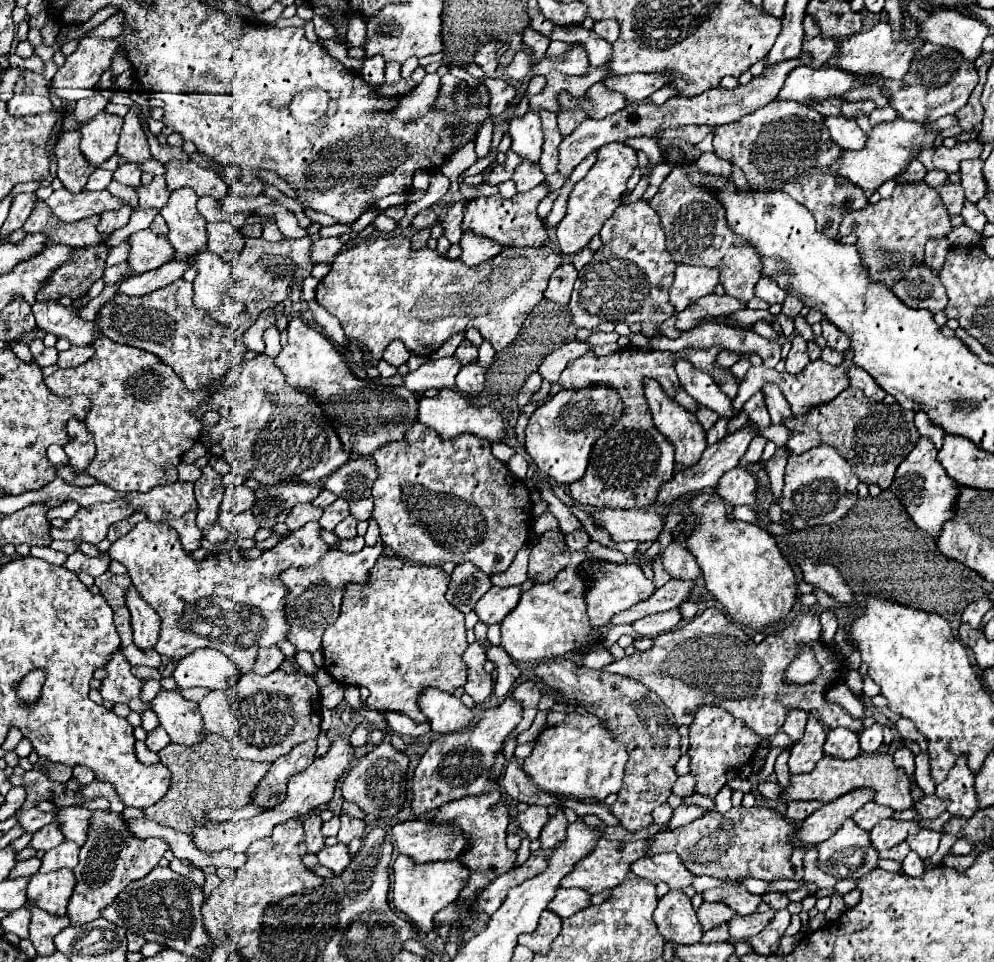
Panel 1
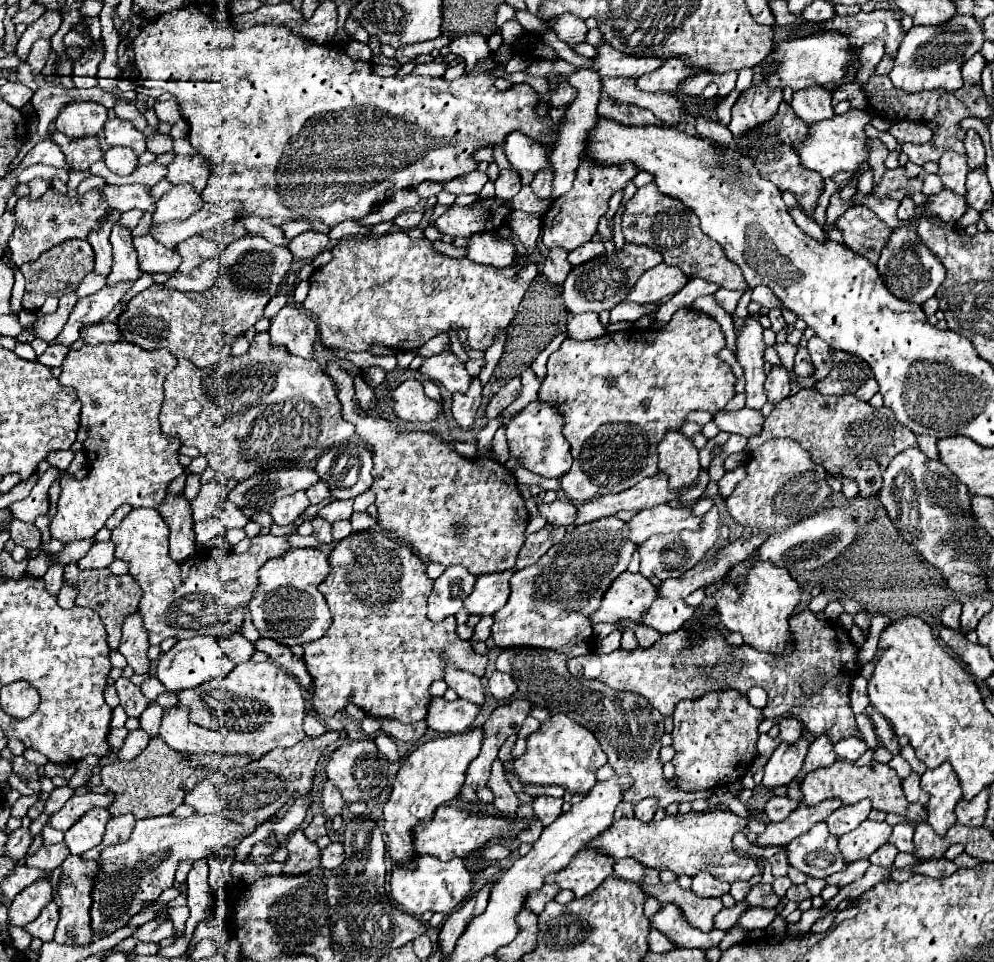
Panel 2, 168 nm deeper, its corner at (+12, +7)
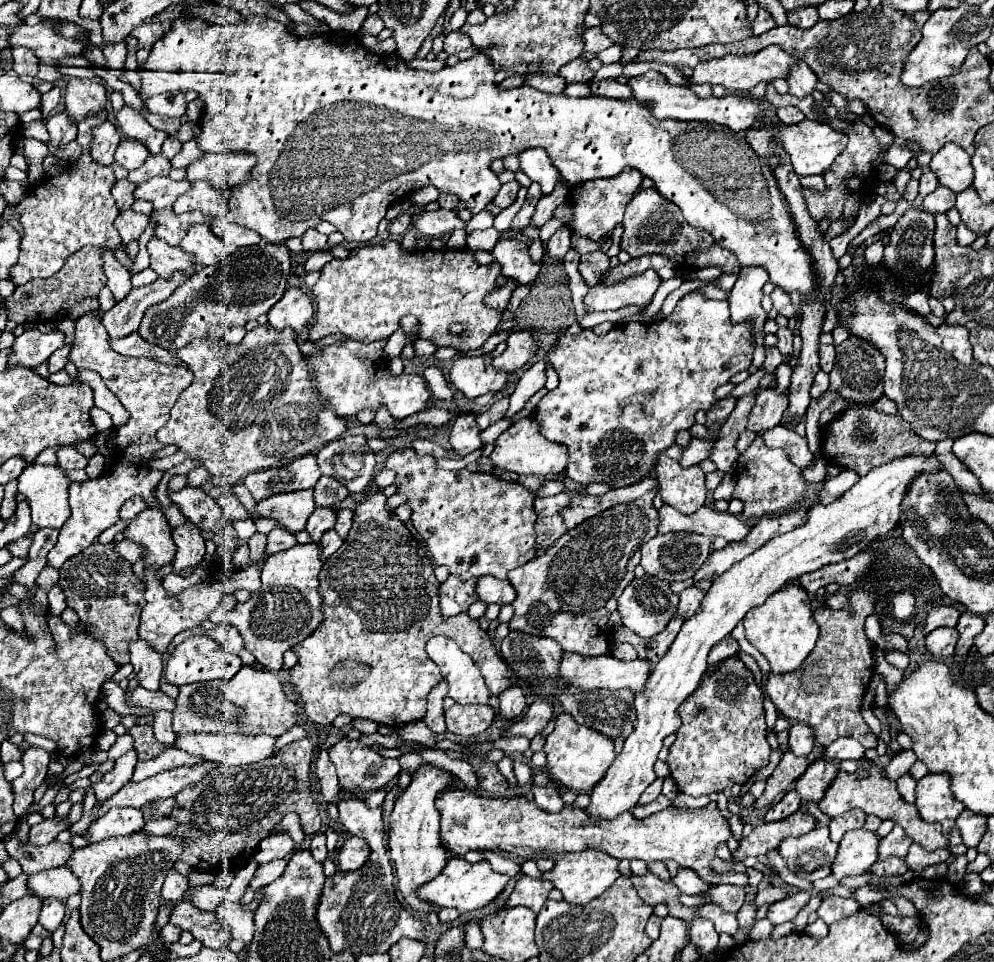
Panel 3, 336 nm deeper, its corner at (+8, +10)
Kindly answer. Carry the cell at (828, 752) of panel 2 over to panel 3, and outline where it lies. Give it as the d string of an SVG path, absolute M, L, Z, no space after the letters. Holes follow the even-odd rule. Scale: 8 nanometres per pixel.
M817 760L813 762L807 772L795 782L795 790L799 792L801 796L801 812L807 812L807 804L809 802L815 802L819 804L819 800L825 796L825 790L829 788L829 784L835 780L837 776L837 764L833 762L823 762L823 760Z

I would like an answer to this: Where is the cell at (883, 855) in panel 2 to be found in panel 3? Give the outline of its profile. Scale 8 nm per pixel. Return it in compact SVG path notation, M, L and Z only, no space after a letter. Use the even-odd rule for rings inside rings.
M887 858L883 862L875 862L871 874L875 876L899 876L905 874L907 866L903 866L903 858Z

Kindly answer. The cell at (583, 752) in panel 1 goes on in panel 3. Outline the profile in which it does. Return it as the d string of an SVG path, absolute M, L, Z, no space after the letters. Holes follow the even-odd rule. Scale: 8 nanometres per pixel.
M559 714L555 718L555 730L553 734L547 736L543 750L547 754L549 776L573 792L591 792L593 786L599 782L599 778L605 776L607 768L615 760L613 740L599 734L593 728L577 724L569 714Z

